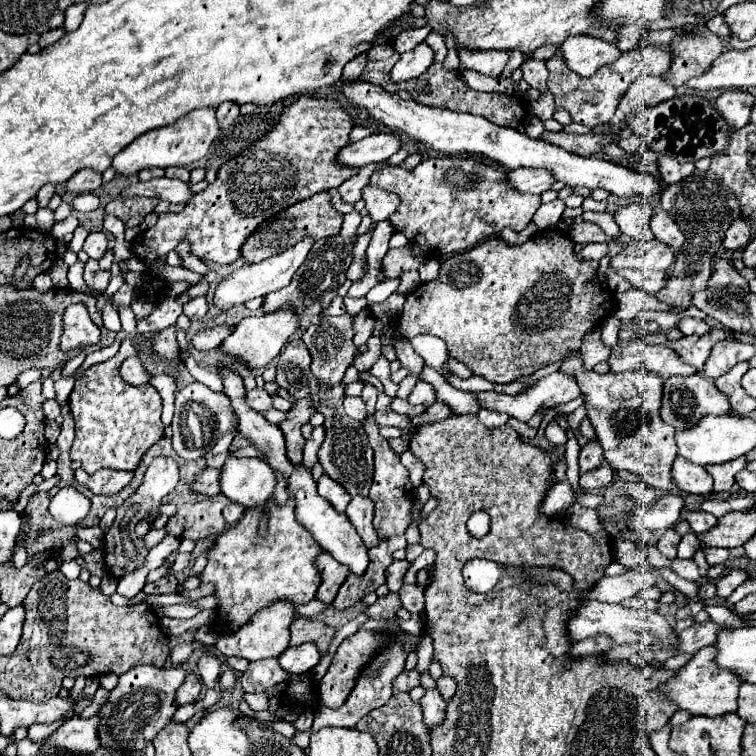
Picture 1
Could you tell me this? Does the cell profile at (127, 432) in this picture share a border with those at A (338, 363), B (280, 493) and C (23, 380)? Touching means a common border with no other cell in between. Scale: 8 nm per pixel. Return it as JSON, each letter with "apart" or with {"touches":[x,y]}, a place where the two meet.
{"A":"apart","B":"apart","C":"apart"}

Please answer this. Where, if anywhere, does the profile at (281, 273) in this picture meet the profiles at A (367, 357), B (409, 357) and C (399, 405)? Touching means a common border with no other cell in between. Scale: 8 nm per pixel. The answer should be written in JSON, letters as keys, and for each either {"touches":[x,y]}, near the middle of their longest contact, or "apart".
{"A":"apart","B":"apart","C":"apart"}

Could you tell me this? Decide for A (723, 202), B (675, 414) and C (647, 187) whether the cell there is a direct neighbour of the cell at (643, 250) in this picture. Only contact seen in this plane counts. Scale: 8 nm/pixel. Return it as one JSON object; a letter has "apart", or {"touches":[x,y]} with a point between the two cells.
{"A":{"touches":[673,262]},"B":"apart","C":"apart"}

